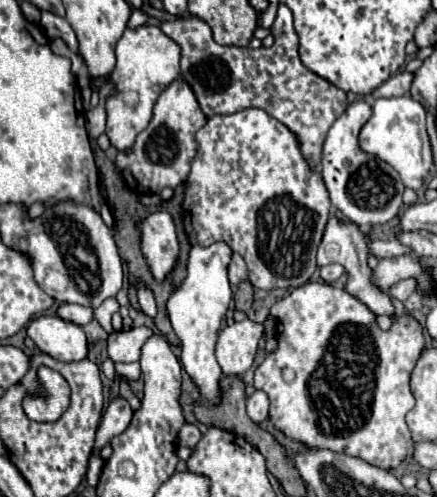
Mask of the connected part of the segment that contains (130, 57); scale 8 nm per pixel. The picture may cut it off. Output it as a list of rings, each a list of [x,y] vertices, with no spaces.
[[[142,25],[136,29],[126,29],[116,45],[116,67],[104,79],[92,77],[90,83],[98,89],[98,83],[112,83],[116,93],[106,99],[106,135],[116,149],[130,149],[136,135],[146,129],[152,117],[154,101],[158,101],[162,89],[170,85],[170,81],[178,79],[180,73],[180,47],[166,37],[160,27]]]

